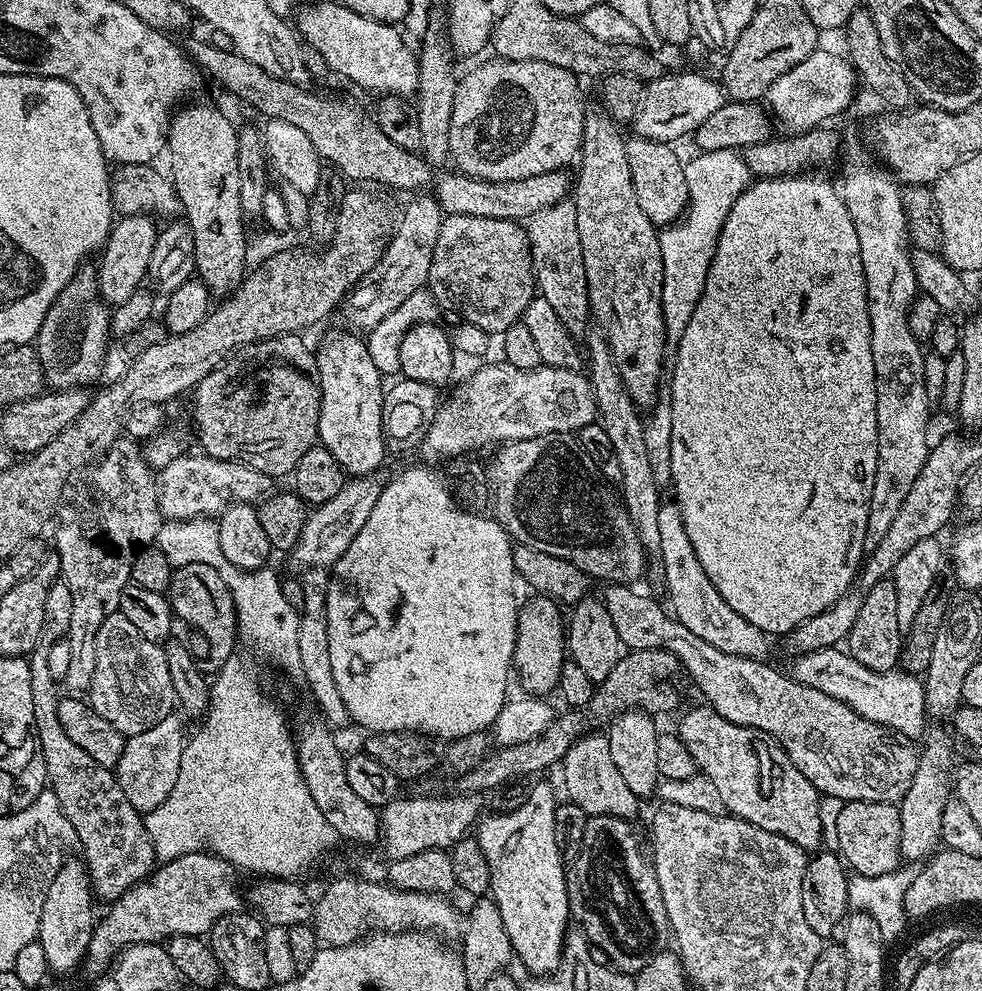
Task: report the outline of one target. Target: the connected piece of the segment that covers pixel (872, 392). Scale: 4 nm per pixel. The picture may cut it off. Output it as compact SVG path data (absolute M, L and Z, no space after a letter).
M799 174L799 175L793 175L793 176L782 176L782 177L770 177L770 178L768 178L768 179L759 179L759 178L756 178L756 179L753 179L753 180L752 180L752 181L751 181L751 183L749 183L749 185L748 185L748 189L746 189L746 191L745 191L745 192L743 192L743 194L742 194L742 195L741 195L741 196L740 196L740 197L739 197L739 198L738 198L738 202L734 202L734 206L733 206L733 207L732 207L732 209L731 209L731 210L730 210L730 214L729 214L729 215L728 215L728 217L727 217L727 218L726 218L726 222L725 222L725 223L724 223L724 225L723 225L723 226L722 226L722 230L721 230L721 231L720 231L720 237L719 237L719 238L718 238L718 242L717 242L717 243L716 243L716 253L715 253L715 254L714 254L714 255L712 255L712 265L711 265L711 266L710 266L710 270L709 270L709 271L708 271L708 277L707 277L707 278L706 278L706 286L705 286L705 287L704 287L704 293L703 293L703 294L702 294L702 298L701 298L701 299L700 299L700 301L699 301L699 302L698 302L698 306L697 306L697 307L696 307L696 308L695 308L695 309L694 309L694 310L693 310L693 312L691 312L691 314L689 314L689 316L688 316L688 321L687 321L687 322L686 322L686 330L685 330L685 331L684 331L684 333L683 333L683 334L682 334L682 338L681 338L681 339L680 339L680 340L679 340L679 342L678 342L678 343L677 343L677 344L676 344L676 345L675 345L675 348L676 348L676 365L674 365L674 366L673 366L673 368L672 368L672 365L671 365L671 368L670 368L670 376L671 376L671 372L672 372L672 396L671 396L671 395L670 395L670 403L671 403L671 406L672 406L672 429L671 429L671 430L670 430L670 466L671 466L671 467L672 467L672 482L671 482L671 487L672 487L672 488L673 488L673 489L675 489L675 488L676 488L676 496L674 496L674 502L675 502L675 503L676 503L676 504L677 504L677 505L679 505L679 507L680 507L680 513L681 513L681 514L682 514L682 522L683 522L683 523L684 523L684 525L685 525L685 526L686 526L686 532L687 532L687 533L688 533L688 534L690 534L690 542L691 542L691 543L692 543L692 545L693 545L693 546L694 546L694 552L695 552L695 553L696 553L696 554L698 554L698 562L702 562L702 570L706 570L706 578L710 578L710 582L714 582L714 586L715 586L715 587L716 587L716 589L717 589L717 590L718 590L718 594L722 594L722 598L726 598L726 602L727 602L727 603L728 603L728 605L729 605L729 606L730 606L730 610L738 610L738 614L742 614L742 618L746 618L746 622L754 622L754 626L758 626L758 627L759 627L759 628L761 628L761 630L762 630L762 631L764 631L764 632L766 632L766 633L769 633L769 634L775 634L775 632L781 632L781 634L787 634L787 633L790 633L790 632L793 632L793 630L794 630L794 629L795 629L795 628L796 628L796 627L797 627L797 626L799 626L799 624L801 624L801 623L802 623L802 622L806 622L806 618L814 618L814 614L822 614L822 610L826 610L826 609L827 609L827 608L828 608L828 607L830 607L830 605L832 605L832 604L833 604L833 603L834 603L834 602L838 602L838 598L839 598L839 597L840 597L840 596L842 596L842 595L844 595L844 593L845 593L845 592L847 592L847 591L848 591L848 589L849 589L849 588L851 588L851 587L853 587L853 584L854 584L854 581L855 581L855 580L856 580L856 579L857 579L857 576L858 576L858 573L859 573L859 572L860 572L860 571L861 571L861 568L862 568L862 561L863 561L863 560L864 560L864 558L865 558L865 556L866 556L866 553L865 553L865 551L864 551L864 539L865 539L865 538L866 538L866 518L870 518L870 493L871 493L871 492L872 492L872 491L873 491L873 490L874 490L874 470L878 470L878 414L877 414L877 413L876 413L876 375L875 375L875 374L874 374L874 354L873 354L873 353L872 353L872 351L871 351L871 350L870 350L870 314L869 314L869 313L868 313L868 295L867 295L867 294L866 294L866 278L865 278L865 277L864 277L864 275L863 275L863 274L862 274L862 254L861 254L861 253L860 253L860 251L859 251L859 250L858 250L858 230L854 230L854 222L853 222L853 221L852 221L852 219L851 219L851 218L850 218L850 214L849 214L849 213L848 213L848 211L847 211L847 210L846 210L846 206L845 206L845 205L844 205L844 197L843 197L843 195L842 195L842 192L841 192L841 189L840 189L840 188L839 188L839 187L837 187L837 185L836 185L836 188L835 188L835 186L834 186L834 185L832 185L832 184L831 184L831 182L830 182L830 181L828 181L828 180L823 180L823 178L822 178L822 177L820 177L820 176L810 176L810 175L812 175L812 174Z

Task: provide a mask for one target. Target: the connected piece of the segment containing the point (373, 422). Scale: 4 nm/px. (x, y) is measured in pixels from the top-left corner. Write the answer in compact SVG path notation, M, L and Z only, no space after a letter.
M355 331L332 332L315 349L316 371L321 390L319 443L338 458L349 477L371 476L384 460L385 377L370 358L370 351Z

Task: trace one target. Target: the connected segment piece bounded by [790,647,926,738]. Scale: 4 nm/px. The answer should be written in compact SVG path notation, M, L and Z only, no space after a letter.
M839 647L806 652L793 660L796 661L790 668L790 674L798 682L846 702L846 706L854 709L859 716L901 732L903 736L919 738L925 735L924 680L919 675L903 670L875 672Z

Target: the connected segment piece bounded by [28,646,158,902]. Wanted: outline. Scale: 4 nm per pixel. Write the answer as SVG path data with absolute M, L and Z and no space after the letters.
M37 646L31 652L28 660L36 737L40 743L42 758L46 766L46 784L56 795L62 814L66 814L66 818L70 822L75 843L77 845L80 843L80 848L84 851L82 860L88 869L88 878L93 893L99 899L101 896L104 902L111 902L118 899L126 890L133 888L139 880L145 880L152 875L158 864L156 851L144 825L144 816L126 798L122 786L116 781L115 771L94 762L94 758L90 758L90 754L86 754L86 750L82 750L82 746L76 745L68 737L66 730L62 730L62 722L58 722L58 701L62 699L62 692L58 687L57 680L51 676L50 670L47 668L47 656L48 648Z

